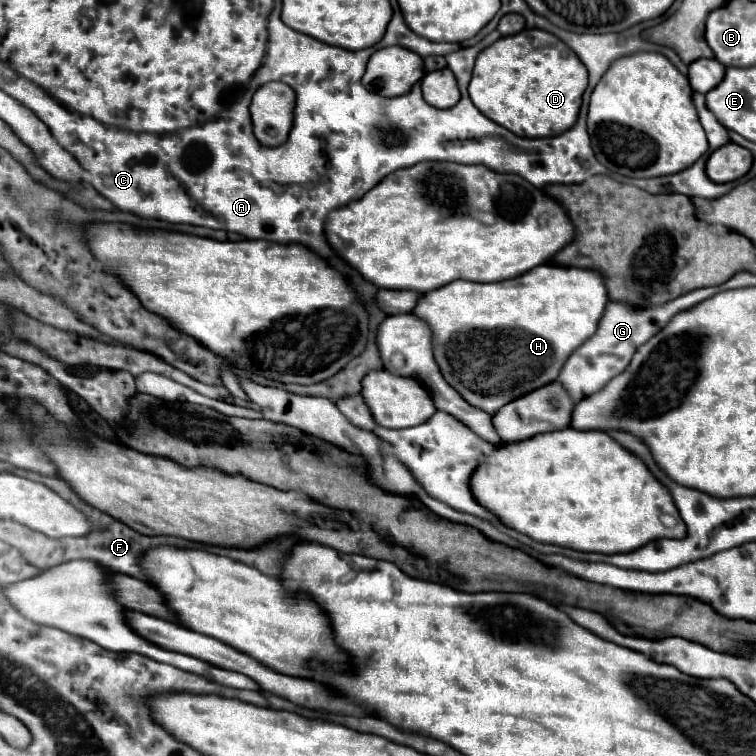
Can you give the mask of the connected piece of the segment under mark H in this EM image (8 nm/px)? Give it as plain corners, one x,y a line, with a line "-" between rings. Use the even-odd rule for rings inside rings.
547,263
501,283
453,281
425,293
413,313
425,319
433,329
435,359
445,381
457,389
467,403
487,413
495,413
505,403
555,381
567,357
595,335
607,303
609,295
601,271

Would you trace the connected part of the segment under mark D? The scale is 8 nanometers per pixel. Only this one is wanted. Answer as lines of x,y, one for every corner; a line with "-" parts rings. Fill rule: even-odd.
523,29
521,33
501,37
491,47
483,49
477,57
473,79
469,83
469,95
475,107
501,127
511,129
519,137
555,137
571,129
577,123
581,95
585,89
587,69
581,59
559,37
543,29

